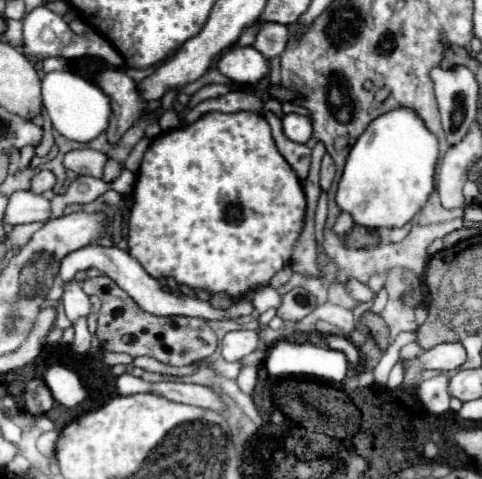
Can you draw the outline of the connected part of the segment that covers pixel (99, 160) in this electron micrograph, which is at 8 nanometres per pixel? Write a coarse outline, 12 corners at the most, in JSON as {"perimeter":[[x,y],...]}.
{"perimeter":[[95,149],[65,155],[65,167],[101,179],[107,155]]}

